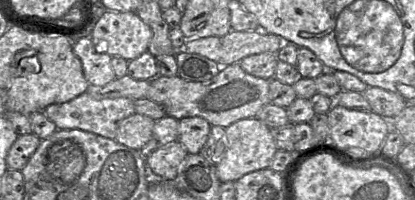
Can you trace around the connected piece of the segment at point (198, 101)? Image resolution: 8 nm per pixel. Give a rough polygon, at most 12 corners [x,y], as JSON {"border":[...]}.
{"border":[[222,66],[208,81],[150,80],[146,98],[177,120],[256,117],[270,80]]}

